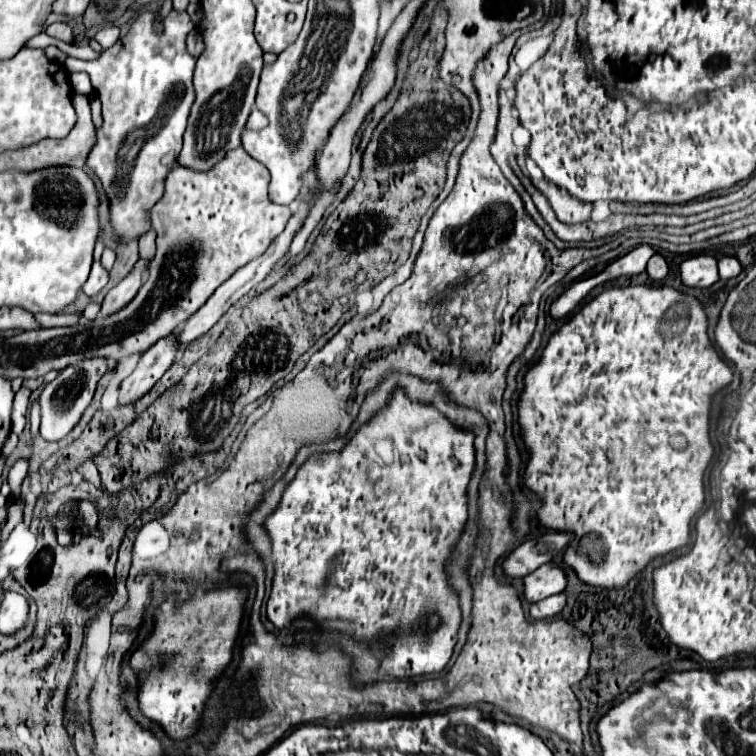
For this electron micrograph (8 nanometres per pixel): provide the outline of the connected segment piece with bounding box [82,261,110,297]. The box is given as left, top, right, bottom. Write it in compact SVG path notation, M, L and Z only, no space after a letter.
M94 261L92 263L92 271L90 271L90 277L86 281L86 285L82 287L82 291L88 295L88 297L94 297L110 279L110 273L102 267L100 261Z

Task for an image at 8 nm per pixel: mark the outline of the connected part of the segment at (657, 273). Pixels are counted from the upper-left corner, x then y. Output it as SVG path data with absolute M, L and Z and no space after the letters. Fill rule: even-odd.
M656 253L656 255L650 259L646 271L648 271L650 279L654 279L654 281L662 281L662 279L668 275L668 265L666 265L664 257L662 257L660 253Z

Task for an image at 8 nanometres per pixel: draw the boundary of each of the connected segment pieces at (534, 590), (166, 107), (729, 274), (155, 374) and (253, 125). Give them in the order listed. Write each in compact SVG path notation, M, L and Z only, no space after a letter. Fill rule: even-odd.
M548 563L524 577L524 595L530 603L536 603L550 595L562 593L566 585L568 585L568 579L564 569L556 567L554 563Z
M142 7L130 21L128 33L120 37L110 49L104 49L98 59L66 59L66 69L84 71L90 75L92 85L98 91L98 99L102 101L104 123L100 129L96 129L98 141L90 151L86 165L100 177L102 189L110 197L110 223L122 239L142 235L150 229L148 209L162 197L164 179L180 155L184 127L188 125L190 107L196 99L196 91L192 87L196 57L192 57L186 49L186 35L192 31L192 27L194 25L186 11L180 13L172 9L168 15L160 17L158 9ZM156 25L162 25L162 33L156 31Z
M722 257L718 261L718 271L720 271L720 279L732 279L732 277L740 275L742 267L736 257Z
M172 335L166 339L160 339L156 345L152 345L140 357L134 373L120 383L118 405L126 407L126 405L134 405L138 399L142 399L156 385L156 381L168 371L176 349L178 349L178 345Z
M254 107L252 113L250 113L250 117L248 117L246 127L248 127L248 129L262 129L262 127L266 127L266 125L268 125L268 119L264 117L262 111L258 111L258 109Z

